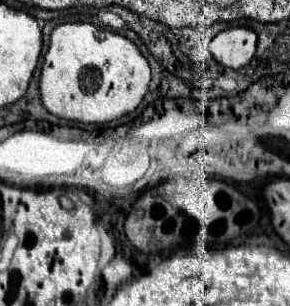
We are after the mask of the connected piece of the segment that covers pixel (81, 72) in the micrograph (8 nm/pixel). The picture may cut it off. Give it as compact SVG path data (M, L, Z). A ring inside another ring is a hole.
M63 23L53 29L41 67L41 99L49 113L81 123L109 123L133 113L149 83L151 67L127 37L111 29L99 31L91 23Z

